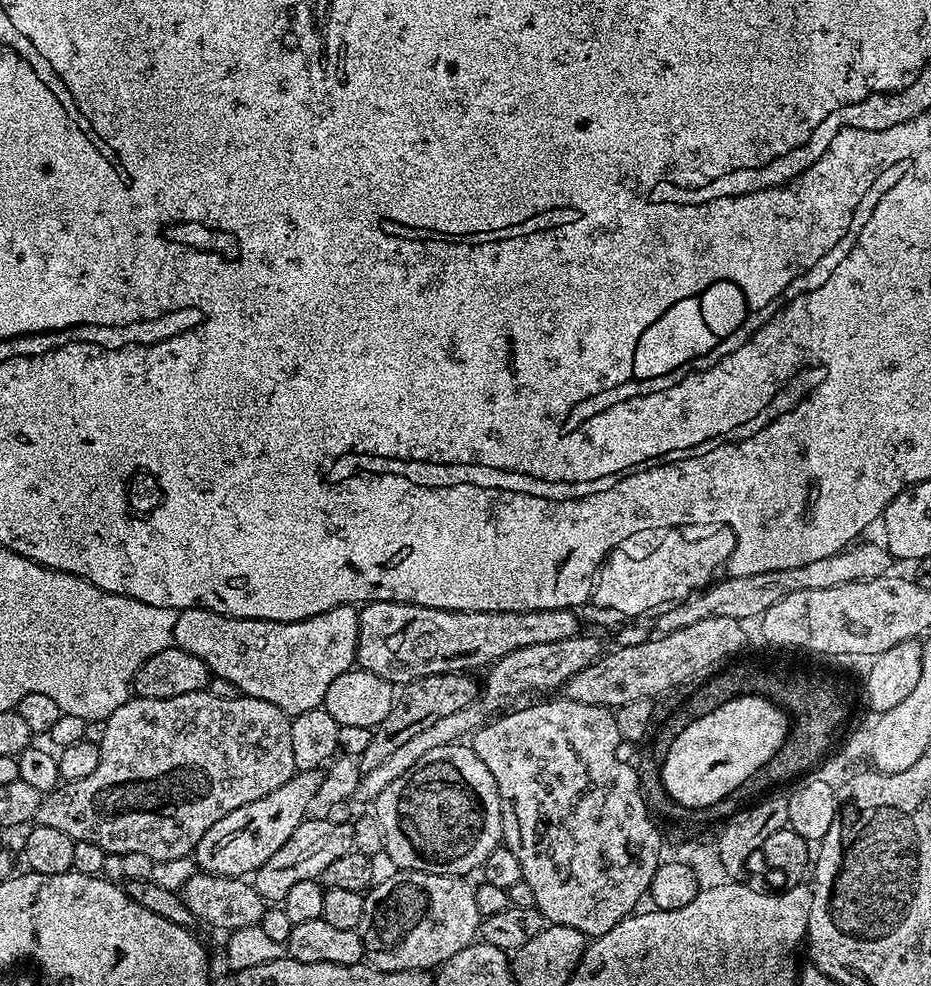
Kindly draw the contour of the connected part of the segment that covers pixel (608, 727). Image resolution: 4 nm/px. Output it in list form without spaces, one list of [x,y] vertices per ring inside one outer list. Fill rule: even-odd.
[[[552,698],[541,699],[544,700],[541,704],[532,704],[529,708],[517,707],[515,710],[505,711],[495,718],[489,719],[487,723],[471,734],[470,746],[474,750],[474,754],[478,754],[478,758],[482,758],[482,762],[486,762],[486,770],[490,770],[490,774],[494,774],[502,810],[502,834],[504,835],[502,844],[503,847],[514,850],[514,858],[518,858],[518,863],[522,866],[523,880],[528,883],[530,890],[534,890],[535,908],[544,915],[548,924],[570,926],[581,932],[586,938],[595,938],[606,934],[614,926],[618,926],[618,922],[625,916],[635,913],[638,908],[636,903],[642,898],[645,899],[656,869],[661,865],[659,860],[659,854],[662,851],[660,832],[656,829],[657,821],[640,788],[637,769],[632,764],[628,765],[620,757],[622,741],[615,715],[602,706],[586,706],[586,702],[574,702],[563,698],[548,699]]]

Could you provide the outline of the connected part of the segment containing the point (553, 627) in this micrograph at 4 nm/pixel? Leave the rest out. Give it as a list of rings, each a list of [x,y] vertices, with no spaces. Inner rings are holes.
[[[374,600],[363,605],[359,614],[356,664],[361,669],[380,675],[393,686],[403,686],[430,674],[471,673],[476,670],[472,668],[484,670],[520,647],[556,643],[579,636],[582,632],[582,621],[570,608],[537,612],[451,612],[417,604]]]

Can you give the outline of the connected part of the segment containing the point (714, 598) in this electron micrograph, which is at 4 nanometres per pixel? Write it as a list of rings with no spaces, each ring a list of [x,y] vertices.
[[[856,542],[847,548],[843,548],[838,554],[830,554],[830,558],[818,558],[818,562],[806,562],[806,566],[794,566],[790,570],[766,570],[766,574],[746,574],[745,576],[725,575],[724,580],[717,584],[709,583],[703,590],[697,591],[683,601],[679,601],[664,611],[661,611],[656,620],[656,632],[664,635],[672,633],[674,630],[685,629],[688,625],[700,622],[702,618],[734,618],[741,622],[755,621],[764,615],[774,602],[782,602],[786,594],[798,594],[798,590],[826,590],[830,586],[842,586],[843,584],[853,584],[856,580],[872,580],[875,576],[883,576],[889,571],[888,563],[890,557],[888,549],[883,543],[864,544]]]

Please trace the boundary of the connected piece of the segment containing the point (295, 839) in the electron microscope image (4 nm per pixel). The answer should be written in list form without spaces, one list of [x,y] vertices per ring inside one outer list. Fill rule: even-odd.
[[[306,818],[290,834],[286,846],[278,850],[278,854],[266,858],[262,866],[254,873],[254,883],[258,894],[265,902],[283,901],[286,890],[294,886],[294,882],[303,880],[315,880],[330,866],[330,862],[335,862],[337,858],[342,858],[342,854],[353,851],[352,824],[339,825],[328,822],[325,818]]]

